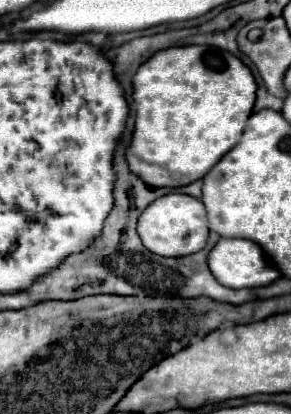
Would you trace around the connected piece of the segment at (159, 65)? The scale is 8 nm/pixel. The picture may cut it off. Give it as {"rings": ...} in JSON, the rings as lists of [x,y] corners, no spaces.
{"rings":[[[172,46],[160,50],[138,68],[132,82],[136,130],[126,160],[130,170],[148,186],[176,188],[204,178],[204,174],[240,140],[256,100],[256,80],[250,68],[234,54],[212,46]]]}

